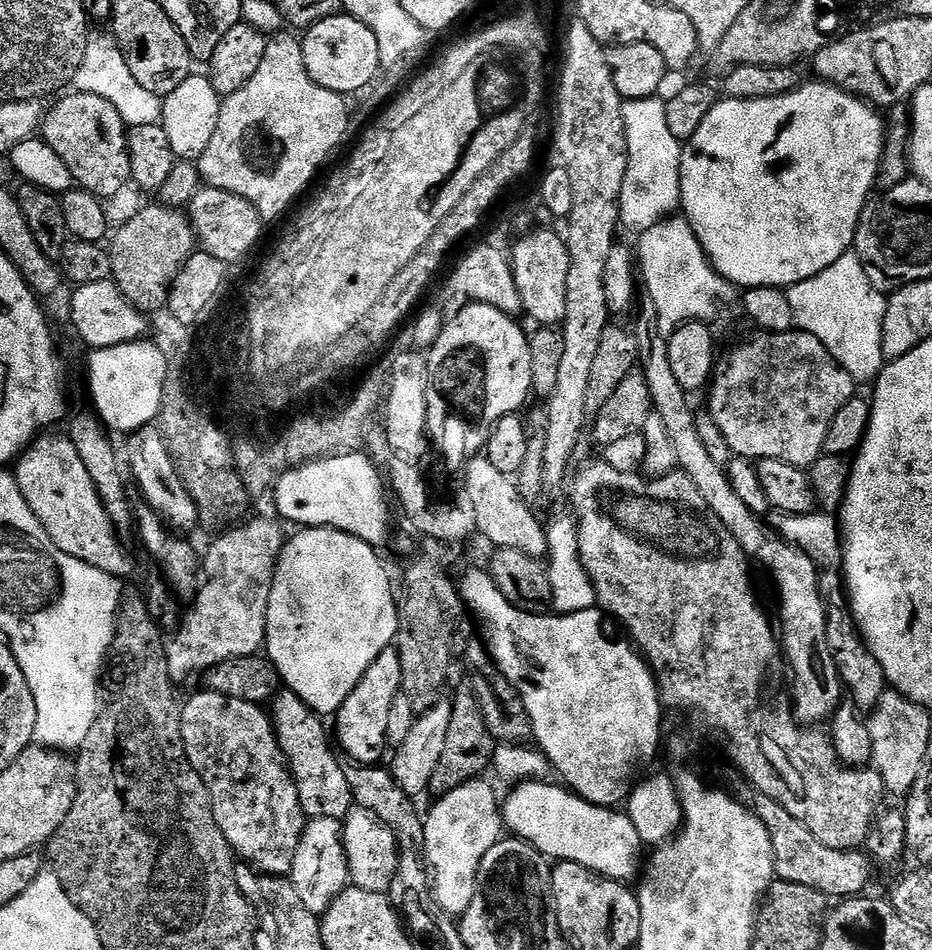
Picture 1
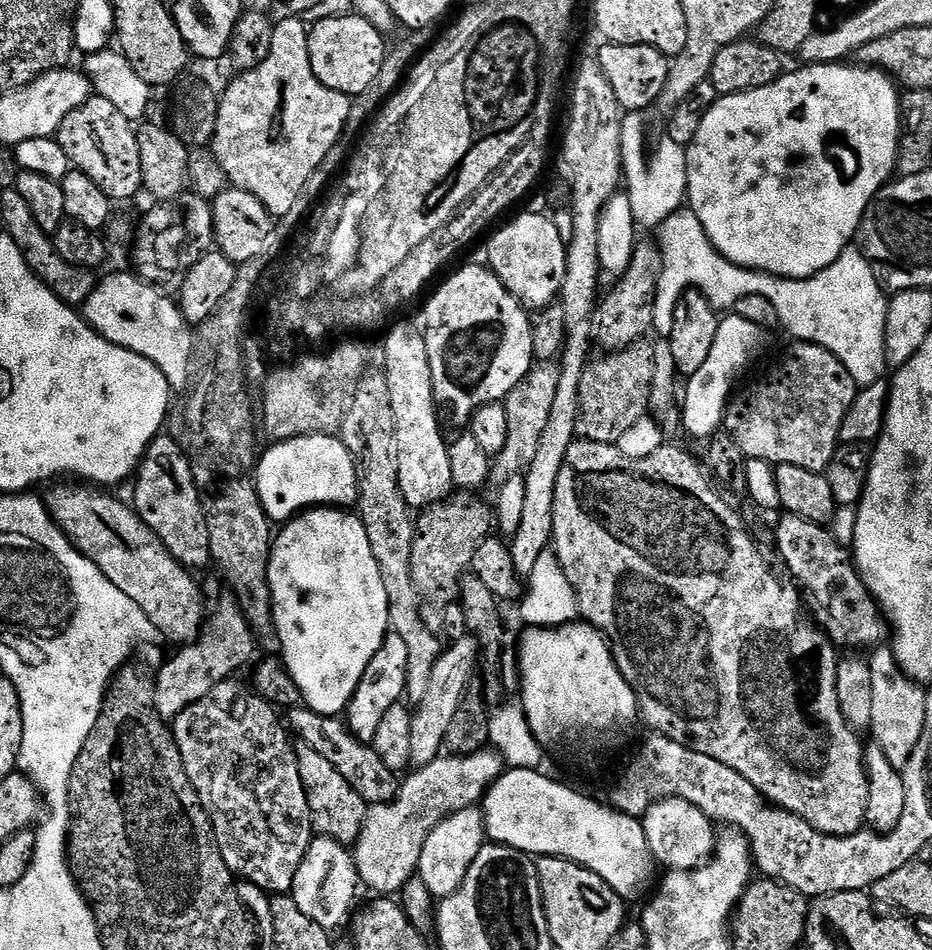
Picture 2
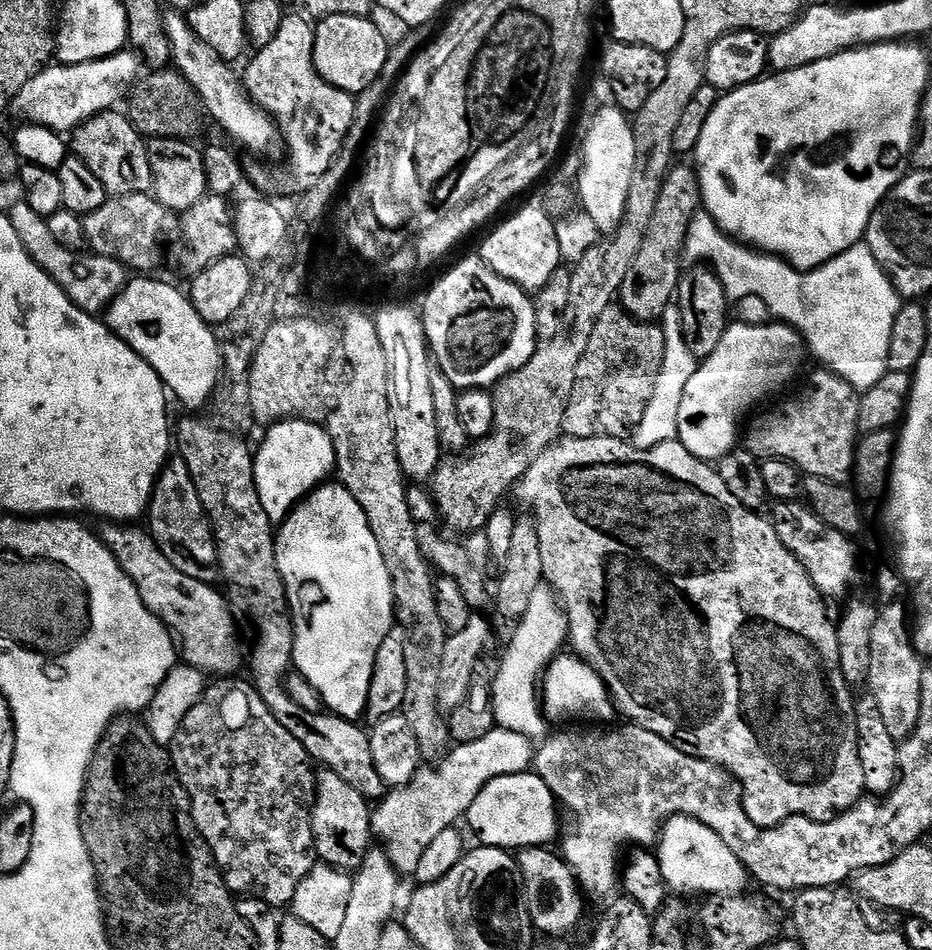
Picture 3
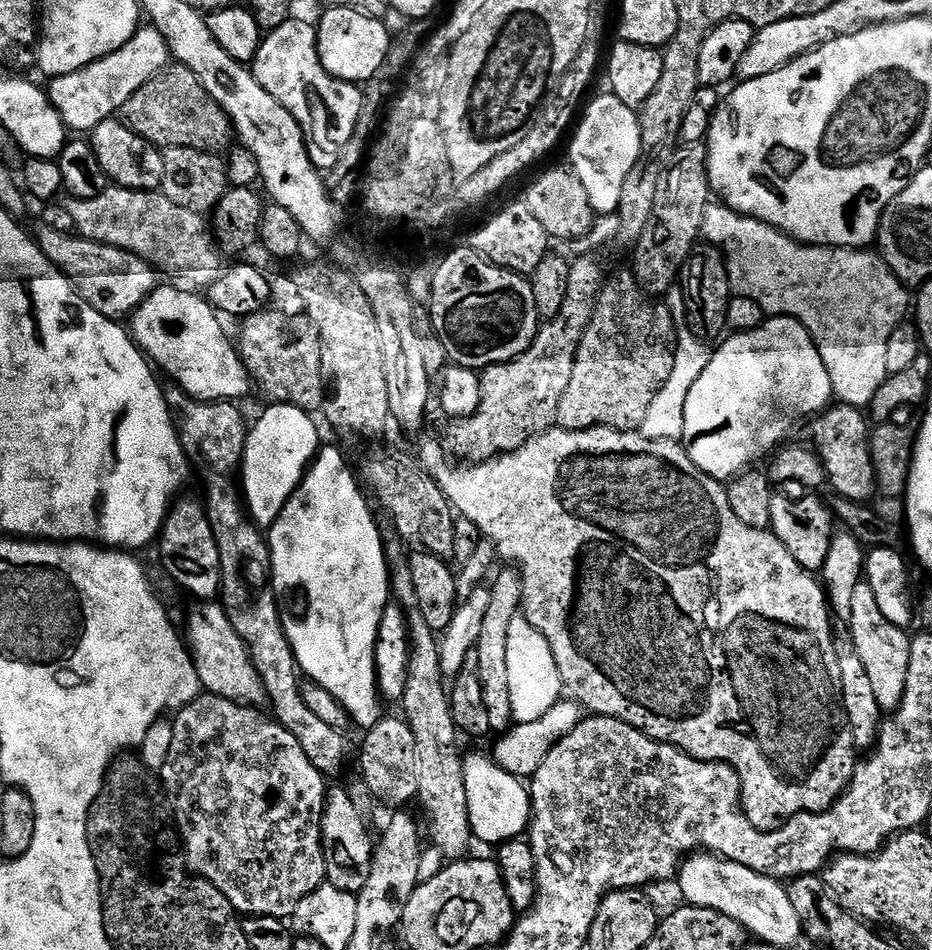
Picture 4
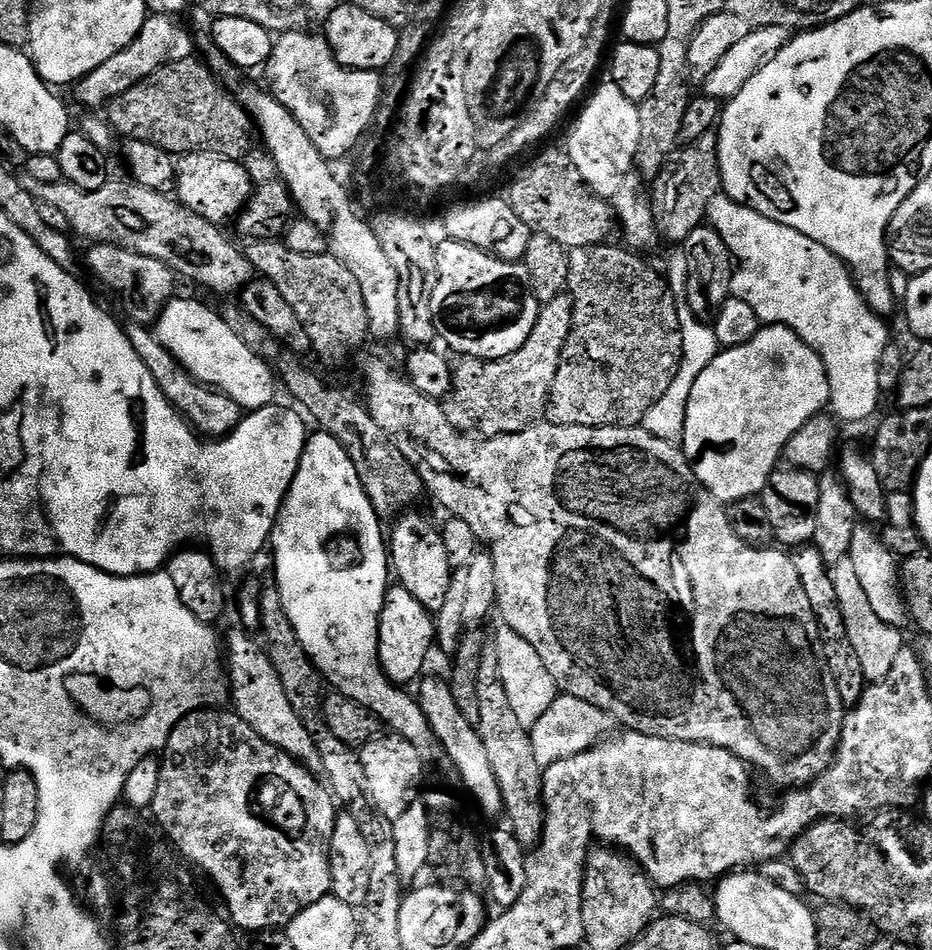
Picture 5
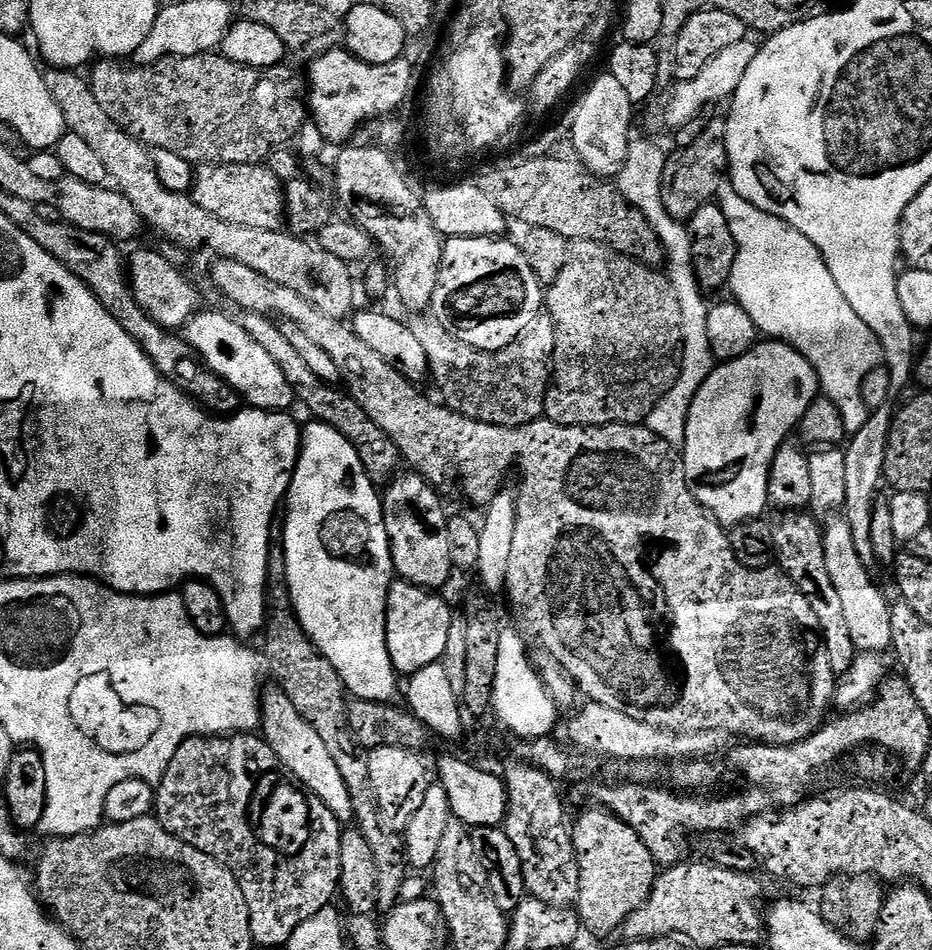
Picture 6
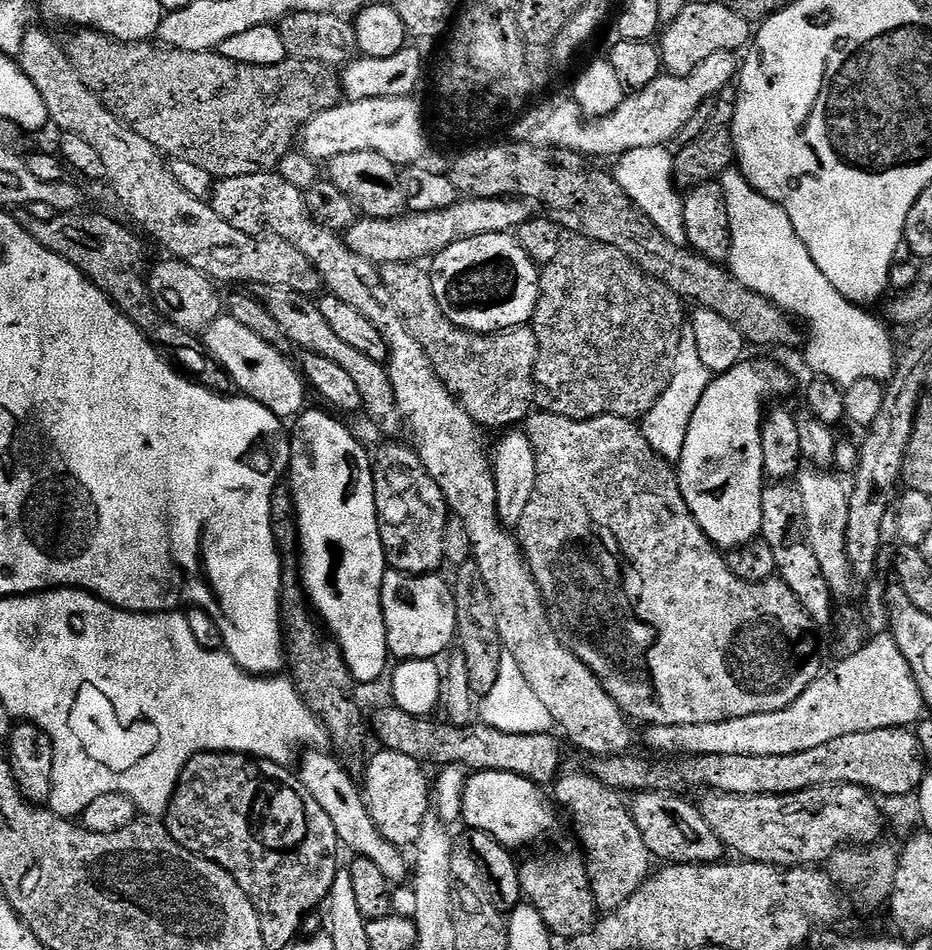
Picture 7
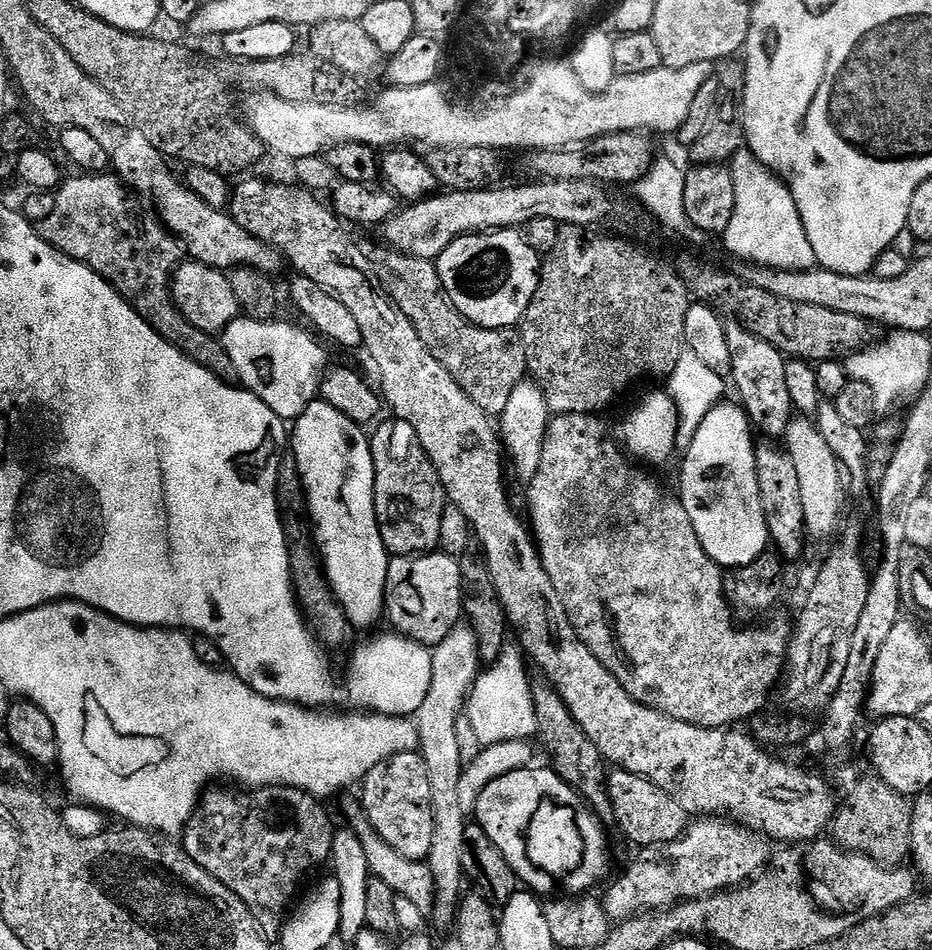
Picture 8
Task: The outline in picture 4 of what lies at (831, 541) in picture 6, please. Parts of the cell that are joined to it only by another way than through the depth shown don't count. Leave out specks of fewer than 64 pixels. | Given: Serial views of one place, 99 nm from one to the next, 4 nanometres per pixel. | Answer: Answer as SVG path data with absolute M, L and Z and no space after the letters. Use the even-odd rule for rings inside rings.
M862 582L854 590L852 617L848 621L854 646L866 666L867 677L874 689L878 706L884 714L891 714L902 702L906 690L906 670L910 666L910 646L912 641L905 629L892 625L878 608L874 591L867 582Z

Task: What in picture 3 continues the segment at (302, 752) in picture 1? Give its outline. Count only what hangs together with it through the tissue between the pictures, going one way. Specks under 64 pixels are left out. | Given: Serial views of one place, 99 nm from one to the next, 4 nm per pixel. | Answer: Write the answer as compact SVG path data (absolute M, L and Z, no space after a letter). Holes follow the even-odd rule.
M327 770L316 772L316 798L312 805L312 838L314 852L325 865L341 872L355 873L364 865L364 859L374 844L372 813L369 801L354 786Z

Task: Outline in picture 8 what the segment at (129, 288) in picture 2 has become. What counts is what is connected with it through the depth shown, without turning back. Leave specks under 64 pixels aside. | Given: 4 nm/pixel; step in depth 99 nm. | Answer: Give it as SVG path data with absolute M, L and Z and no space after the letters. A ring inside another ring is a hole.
M237 318L226 326L222 343L238 370L239 383L270 406L281 420L294 422L321 391L329 349L307 327L295 328L292 324L280 323L279 319Z

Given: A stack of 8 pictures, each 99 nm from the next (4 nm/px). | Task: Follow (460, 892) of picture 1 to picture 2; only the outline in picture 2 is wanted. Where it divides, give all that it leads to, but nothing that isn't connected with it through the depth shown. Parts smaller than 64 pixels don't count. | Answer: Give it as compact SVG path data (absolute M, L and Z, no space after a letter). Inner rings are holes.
M479 807L463 808L452 816L447 816L426 838L418 869L418 879L426 882L433 898L443 898L454 894L462 886L474 858L486 845L484 813Z

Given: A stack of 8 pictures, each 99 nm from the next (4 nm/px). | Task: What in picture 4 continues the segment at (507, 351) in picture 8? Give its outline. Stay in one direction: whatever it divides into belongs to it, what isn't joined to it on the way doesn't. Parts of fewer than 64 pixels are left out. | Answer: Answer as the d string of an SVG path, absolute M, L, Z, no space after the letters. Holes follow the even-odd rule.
M580 256L571 265L570 286L566 286L566 302L562 302L559 314L537 331L534 342L518 358L479 373L478 410L464 420L453 419L442 435L449 457L460 462L495 460L507 452L517 452L526 442L556 424L558 402L562 402L562 394L566 394L566 386L570 384L576 351L606 279L606 271L596 256Z

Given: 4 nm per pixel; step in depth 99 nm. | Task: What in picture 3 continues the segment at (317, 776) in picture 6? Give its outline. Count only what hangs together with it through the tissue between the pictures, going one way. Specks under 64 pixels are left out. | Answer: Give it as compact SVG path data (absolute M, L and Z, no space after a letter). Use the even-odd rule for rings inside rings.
M108 522L103 525L104 545L114 554L122 570L138 586L140 597L172 633L183 663L216 678L228 678L240 668L240 640L236 637L238 625L228 605L228 597L219 587L206 581L198 581L182 574L181 570L155 544L148 530L129 526L124 522Z

